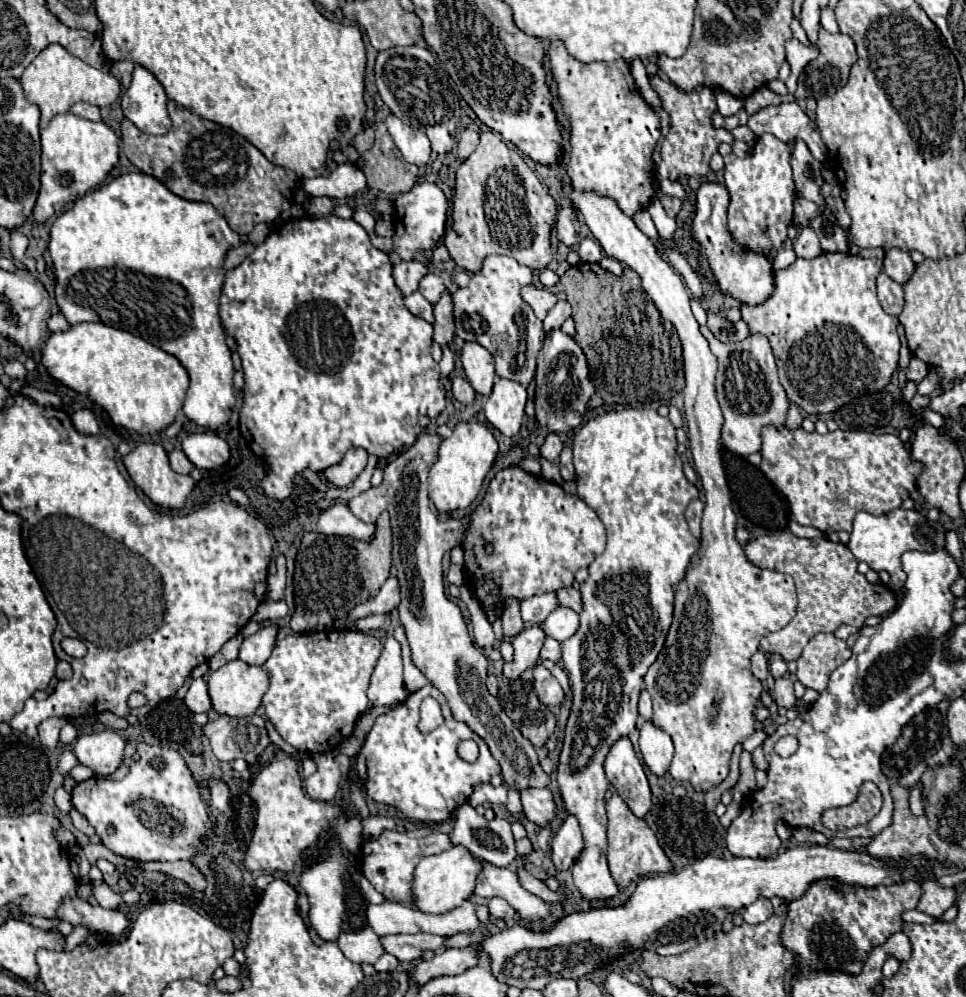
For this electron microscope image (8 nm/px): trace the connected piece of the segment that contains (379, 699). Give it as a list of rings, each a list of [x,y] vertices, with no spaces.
[[[393,636],[385,638],[383,652],[373,670],[367,696],[371,706],[391,706],[407,698],[407,690],[403,684],[401,646]]]

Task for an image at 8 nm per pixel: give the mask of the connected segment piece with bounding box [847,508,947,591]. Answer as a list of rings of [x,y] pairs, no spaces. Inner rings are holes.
[[[893,510],[883,516],[871,516],[867,512],[857,512],[853,520],[853,532],[851,540],[847,542],[849,550],[857,560],[863,560],[873,568],[875,572],[889,572],[891,578],[891,589],[901,590],[906,580],[906,574],[901,568],[901,554],[907,550],[917,550],[917,552],[937,552],[945,548],[945,536],[947,528],[935,520],[931,522],[925,514],[919,510]]]

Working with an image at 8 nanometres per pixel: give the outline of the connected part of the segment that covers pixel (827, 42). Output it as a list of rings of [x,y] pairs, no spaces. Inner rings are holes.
[[[819,30],[819,38],[817,38],[817,50],[819,50],[819,56],[815,60],[811,60],[801,78],[799,78],[799,88],[797,88],[797,94],[795,98],[809,98],[813,96],[815,100],[823,98],[823,96],[831,96],[835,94],[839,88],[843,88],[849,80],[849,70],[851,66],[857,62],[857,52],[855,52],[855,44],[853,44],[853,38],[847,36],[847,34],[831,34],[827,30]]]

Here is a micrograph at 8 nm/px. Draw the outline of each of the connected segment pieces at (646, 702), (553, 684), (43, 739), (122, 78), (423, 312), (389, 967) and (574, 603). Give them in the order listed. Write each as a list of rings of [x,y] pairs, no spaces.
[[[645,690],[639,696],[639,716],[643,720],[649,720],[651,718],[651,696]]]
[[[543,664],[535,666],[533,682],[535,682],[535,692],[537,692],[537,696],[543,704],[555,706],[555,704],[563,702],[563,690],[561,690],[559,682],[555,680],[555,676]]]
[[[47,718],[39,724],[39,742],[47,748],[55,748],[59,742],[59,730],[67,720],[63,718]]]
[[[119,60],[119,62],[115,62],[113,64],[113,68],[111,68],[111,74],[123,84],[123,88],[127,88],[129,86],[129,82],[131,82],[131,72],[133,72],[133,62],[131,60]]]
[[[413,292],[409,296],[403,296],[403,304],[407,306],[407,310],[415,316],[421,316],[425,318],[427,322],[433,322],[433,306],[419,294],[419,292]]]
[[[383,954],[377,962],[375,962],[375,970],[377,972],[393,972],[399,966],[399,960],[391,954]]]
[[[569,586],[569,588],[559,590],[557,598],[559,598],[561,606],[567,606],[567,608],[571,608],[577,614],[581,612],[581,592],[577,590],[577,586]]]

